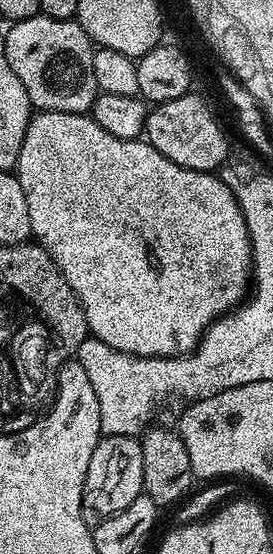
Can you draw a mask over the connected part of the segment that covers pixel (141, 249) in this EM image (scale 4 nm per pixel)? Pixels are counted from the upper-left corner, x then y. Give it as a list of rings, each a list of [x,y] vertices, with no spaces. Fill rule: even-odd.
[[[45,110],[32,117],[25,132],[17,177],[25,192],[25,204],[29,204],[29,224],[34,241],[42,246],[53,264],[57,264],[69,288],[73,288],[77,300],[83,306],[90,337],[109,344],[109,348],[138,358],[177,358],[181,354],[189,354],[199,345],[200,338],[216,318],[230,314],[248,297],[249,287],[253,282],[253,267],[245,216],[235,198],[234,189],[215,178],[219,176],[214,173],[181,168],[181,164],[173,164],[173,160],[161,156],[161,152],[157,152],[157,148],[153,148],[145,140],[121,140],[117,136],[109,136],[109,132],[105,132],[105,128],[101,128],[101,124],[94,122],[87,114]]]

